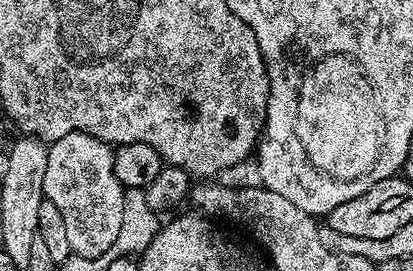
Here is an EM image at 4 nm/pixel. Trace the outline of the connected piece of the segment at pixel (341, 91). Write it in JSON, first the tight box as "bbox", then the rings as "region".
{"bbox":[297,52,377,185],"region":[[[324,52],[323,55],[315,62],[315,65],[308,67],[308,70],[302,74],[301,86],[297,92],[297,140],[303,148],[305,148],[305,160],[308,161],[312,169],[316,174],[324,175],[327,180],[332,181],[334,185],[345,185],[345,176],[353,176],[353,174],[359,174],[363,172],[369,162],[373,160],[375,156],[375,144],[377,144],[377,118],[375,118],[375,110],[373,110],[373,102],[371,102],[371,94],[369,94],[369,82],[377,80],[377,76],[373,76],[373,73],[369,74],[359,62],[353,60],[353,56],[345,56],[343,52]]]}

